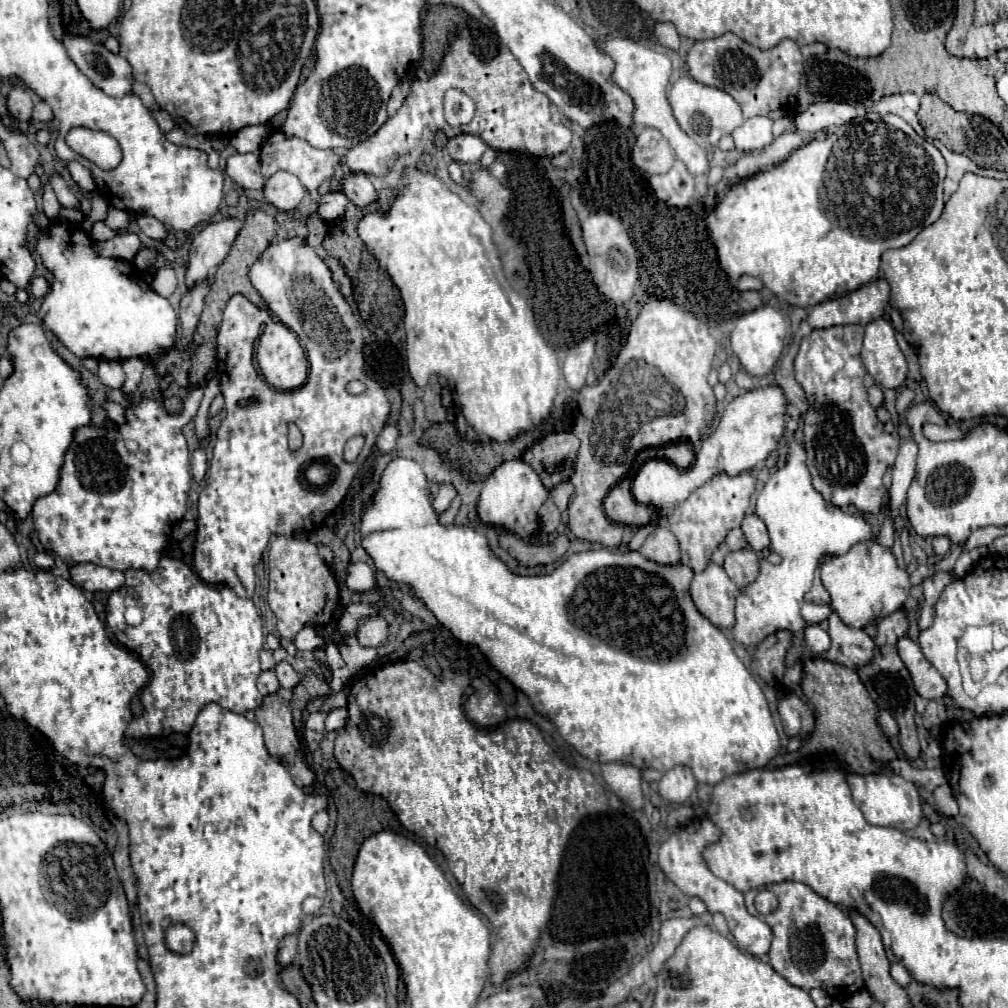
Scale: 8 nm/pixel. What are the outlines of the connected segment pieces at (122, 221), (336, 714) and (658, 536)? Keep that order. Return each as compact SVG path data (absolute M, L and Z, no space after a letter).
M110 209L110 211L108 211L106 225L108 225L112 231L126 229L130 223L132 223L132 217L130 217L128 211L120 211L120 209Z
M334 709L334 711L330 711L328 719L326 719L326 731L342 729L346 725L346 719L348 719L348 709Z
M664 525L648 535L648 539L638 549L638 553L658 565L678 565L680 563L680 547L676 543L676 537Z

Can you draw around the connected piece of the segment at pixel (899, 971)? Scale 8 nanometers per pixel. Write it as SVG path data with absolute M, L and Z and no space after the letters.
M894 963L894 965L892 965L892 969L890 969L890 973L892 973L894 981L896 981L896 983L900 983L902 987L908 987L908 985L910 985L910 981L912 981L910 973L906 971L906 967L904 967L902 963Z

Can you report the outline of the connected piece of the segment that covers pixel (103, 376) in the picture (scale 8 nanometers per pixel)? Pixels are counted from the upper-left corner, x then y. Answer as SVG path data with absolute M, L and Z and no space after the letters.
M100 361L98 363L98 377L104 385L112 387L112 389L120 389L126 381L126 373L122 369L120 361Z

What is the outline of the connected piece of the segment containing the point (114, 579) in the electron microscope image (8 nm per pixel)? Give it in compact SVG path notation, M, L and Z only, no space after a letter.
M78 563L70 567L72 581L86 591L106 591L112 593L124 585L124 573L114 571L94 563Z

